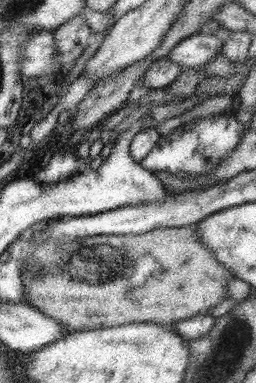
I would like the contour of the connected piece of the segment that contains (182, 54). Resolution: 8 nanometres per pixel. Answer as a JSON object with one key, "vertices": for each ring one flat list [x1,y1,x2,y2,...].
{"vertices":[[195,34,184,39,167,55,171,61,187,67,209,63,222,51,224,41,213,34]]}

